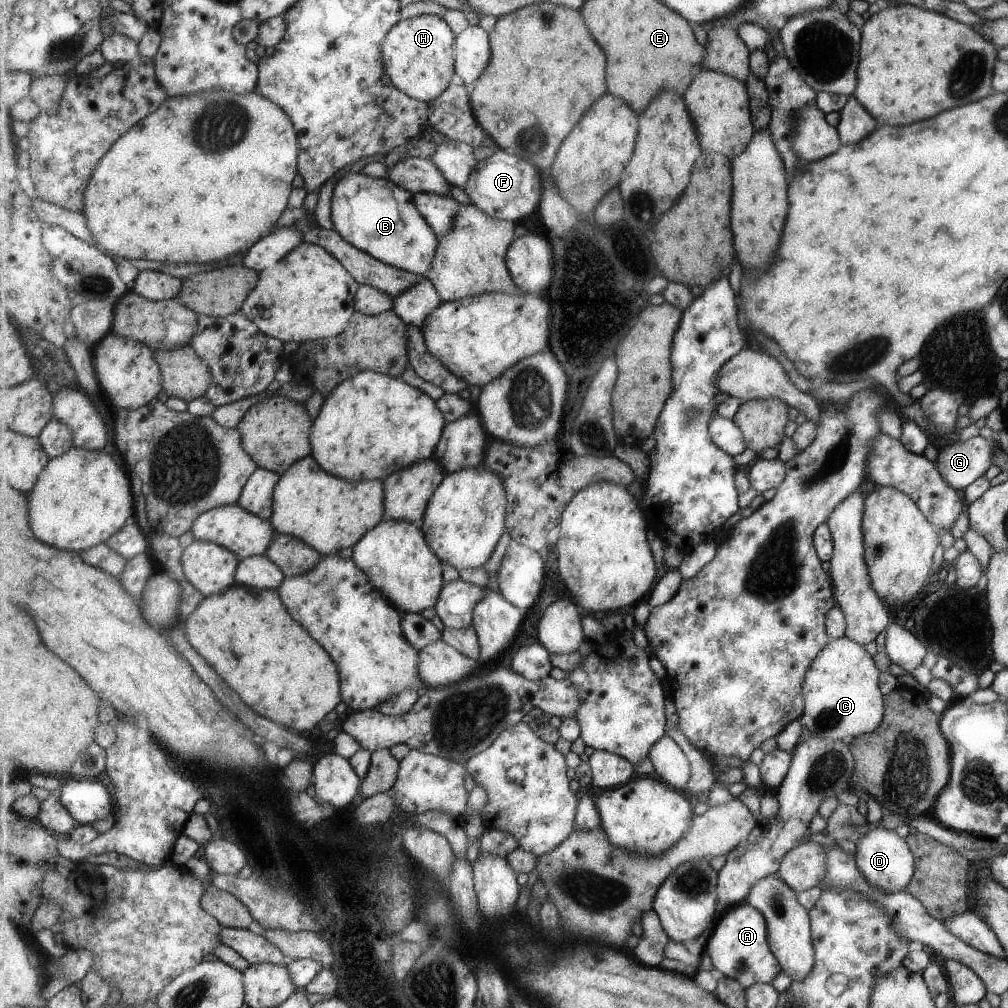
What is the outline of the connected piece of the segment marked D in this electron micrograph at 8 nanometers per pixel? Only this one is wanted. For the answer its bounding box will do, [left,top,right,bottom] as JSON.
[855,826,914,894]

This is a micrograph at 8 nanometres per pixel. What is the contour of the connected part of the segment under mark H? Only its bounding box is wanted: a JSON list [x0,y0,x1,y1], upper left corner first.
[382,15,457,101]

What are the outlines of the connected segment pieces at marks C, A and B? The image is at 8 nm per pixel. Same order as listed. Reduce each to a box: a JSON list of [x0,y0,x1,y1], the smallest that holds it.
[[801,634,885,741],[705,902,782,988],[331,172,439,276]]

